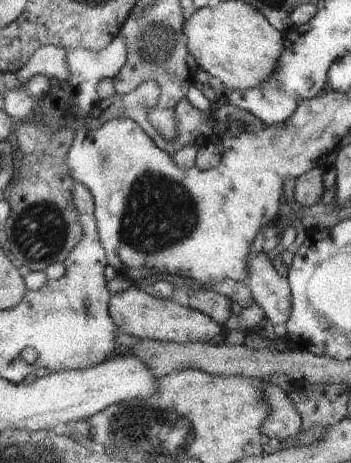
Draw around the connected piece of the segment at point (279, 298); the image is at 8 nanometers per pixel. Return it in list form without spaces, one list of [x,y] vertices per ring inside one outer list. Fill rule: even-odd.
[[[248,251],[246,257],[248,267],[247,287],[252,297],[264,311],[265,317],[272,325],[284,324],[288,321],[292,307],[292,296],[287,277],[282,277],[272,266],[271,259],[263,251]]]

